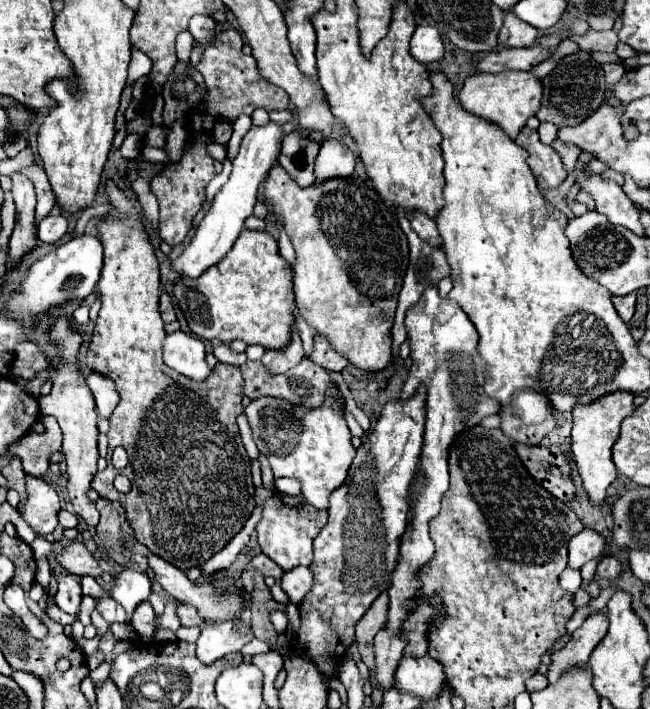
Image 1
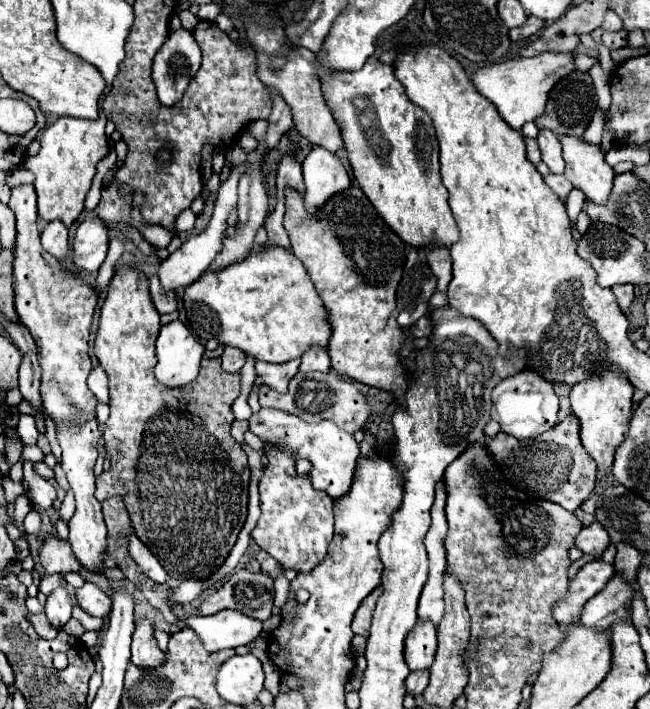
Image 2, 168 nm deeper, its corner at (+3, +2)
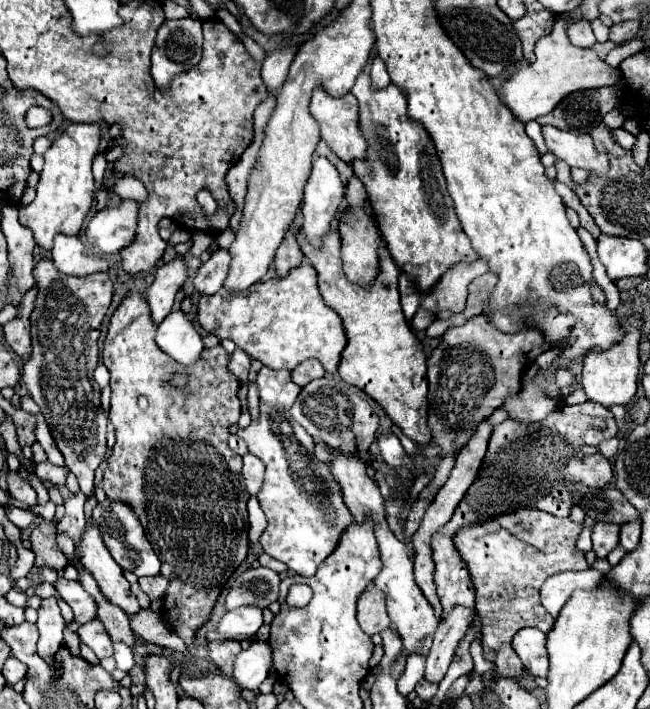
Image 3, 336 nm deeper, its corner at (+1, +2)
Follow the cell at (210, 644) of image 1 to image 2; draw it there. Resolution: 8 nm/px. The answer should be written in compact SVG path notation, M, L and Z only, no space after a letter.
M219 611L207 617L187 617L189 627L197 633L203 647L209 653L223 649L237 649L239 645L249 645L263 631L261 621L247 617L239 611Z

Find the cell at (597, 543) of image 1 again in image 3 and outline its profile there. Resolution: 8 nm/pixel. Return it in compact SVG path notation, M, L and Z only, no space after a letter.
M595 523L593 527L593 551L597 557L607 557L619 545L619 525Z

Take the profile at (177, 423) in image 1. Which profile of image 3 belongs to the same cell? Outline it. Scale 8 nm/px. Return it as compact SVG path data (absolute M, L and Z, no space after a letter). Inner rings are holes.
M135 291L123 299L109 323L103 363L111 373L113 395L109 419L115 425L117 443L103 475L103 489L109 499L125 501L137 513L149 543L161 559L159 575L169 579L169 587L163 597L163 609L167 613L161 613L161 619L187 645L193 645L195 633L209 621L223 585L249 551L249 521L245 507L249 493L241 475L243 461L241 455L233 453L227 445L229 425L237 423L241 415L241 405L237 399L239 381L233 377L233 373L229 373L229 353L221 345L203 349L197 363L193 363L189 369L181 369L177 361L169 359L169 355L157 347L153 339L155 331L157 327L151 319L149 305ZM175 373L187 373L185 387L173 387L169 383L171 375Z

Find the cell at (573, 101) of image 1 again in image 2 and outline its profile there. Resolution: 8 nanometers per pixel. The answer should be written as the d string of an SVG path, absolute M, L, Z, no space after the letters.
M573 71L551 89L547 109L541 117L535 119L535 125L539 129L551 129L557 135L581 135L589 125L595 109L597 109L597 91L591 75L583 71Z

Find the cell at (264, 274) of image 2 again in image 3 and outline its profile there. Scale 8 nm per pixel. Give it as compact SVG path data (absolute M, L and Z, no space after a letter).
M307 261L303 265L299 265L297 269L291 269L291 273L283 279L261 281L261 283L253 285L251 289L241 291L231 297L225 289L219 289L211 297L203 295L199 301L197 319L199 319L199 325L207 333L217 335L219 339L231 339L251 359L259 359L269 369L293 369L295 365L299 365L305 359L317 359L327 373L337 373L341 353L347 345L341 317L331 307L325 305L325 301L317 289L317 271Z

